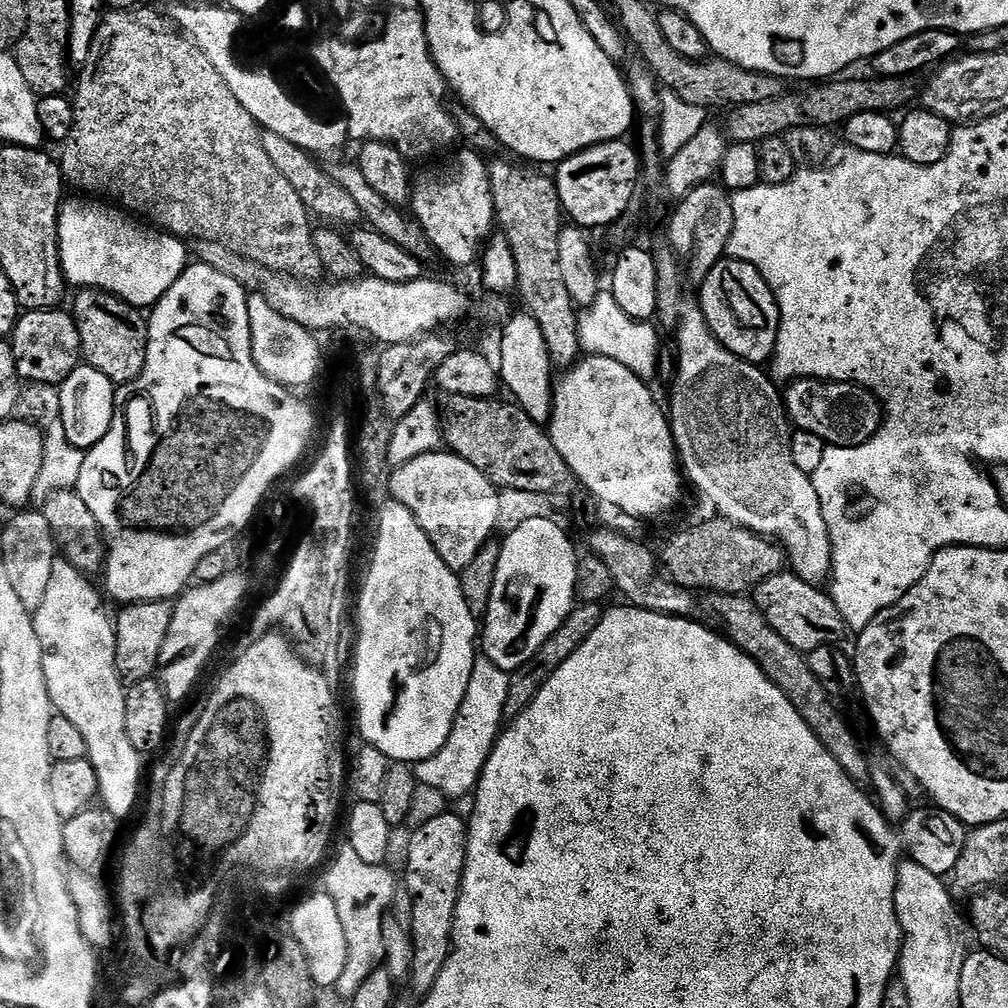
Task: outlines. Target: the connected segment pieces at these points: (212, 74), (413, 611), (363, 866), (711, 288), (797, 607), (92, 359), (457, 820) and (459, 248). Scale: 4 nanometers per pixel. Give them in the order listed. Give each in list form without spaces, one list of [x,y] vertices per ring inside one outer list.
[[[137,6],[127,10],[109,11],[101,20],[100,29],[96,31],[94,38],[94,46],[90,50],[90,58],[82,66],[81,72],[84,73],[80,76],[80,85],[76,88],[76,96],[74,95],[72,109],[76,124],[72,127],[72,137],[66,141],[65,148],[68,149],[64,152],[64,160],[62,156],[65,181],[71,187],[73,184],[74,187],[81,188],[84,191],[81,193],[84,194],[97,192],[100,195],[97,197],[100,198],[116,196],[115,203],[121,209],[132,214],[139,214],[157,229],[173,236],[181,238],[196,236],[197,241],[213,240],[264,268],[271,268],[273,272],[283,272],[285,276],[294,276],[297,280],[319,281],[325,275],[326,269],[315,246],[313,217],[302,202],[302,198],[298,198],[298,190],[294,190],[294,186],[281,174],[278,166],[274,166],[270,154],[266,152],[260,125],[254,118],[250,118],[246,106],[242,106],[242,102],[234,98],[222,74],[214,70],[214,62],[206,58],[206,54],[192,39],[173,27],[167,15],[164,16],[159,16],[152,8]]]
[[[388,500],[386,503],[379,505],[380,512],[380,533],[376,536],[376,549],[372,552],[372,565],[368,568],[368,577],[364,580],[364,589],[360,592],[360,609],[356,612],[356,624],[360,627],[360,633],[356,636],[356,665],[352,668],[352,692],[356,695],[356,716],[360,719],[360,732],[364,735],[362,738],[364,744],[372,744],[378,750],[382,750],[382,754],[386,754],[388,759],[393,762],[402,764],[417,765],[420,761],[430,758],[434,754],[438,754],[438,750],[442,750],[442,746],[446,742],[446,738],[450,738],[450,730],[454,726],[454,718],[458,714],[458,706],[462,706],[462,698],[466,698],[466,686],[470,686],[470,670],[474,670],[474,662],[478,655],[478,620],[473,616],[470,606],[466,606],[466,598],[462,598],[462,586],[457,573],[450,570],[450,566],[446,566],[446,562],[442,562],[442,558],[438,554],[438,550],[434,550],[434,546],[430,542],[430,538],[426,534],[426,530],[422,530],[422,526],[418,522],[418,518],[414,516],[407,506],[397,500]]]
[[[345,856],[338,857],[336,861],[333,859],[327,865],[328,873],[324,876],[322,888],[330,898],[334,898],[334,906],[338,906],[338,919],[342,922],[342,931],[346,934],[348,947],[346,970],[342,970],[342,978],[338,978],[334,992],[335,995],[351,998],[358,986],[362,986],[362,982],[370,978],[375,968],[381,967],[384,963],[382,922],[384,917],[389,915],[398,876],[388,869],[387,863],[367,864]]]
[[[731,258],[718,261],[699,285],[698,303],[710,330],[726,350],[751,364],[764,366],[771,361],[780,329],[780,311],[766,278],[752,264]]]
[[[791,570],[766,578],[754,589],[754,599],[766,622],[770,622],[770,626],[774,626],[774,630],[778,630],[778,634],[799,652],[807,654],[818,650],[818,646],[839,645],[846,633],[844,619],[838,614],[838,606],[834,606],[831,595]]]
[[[86,288],[75,293],[74,315],[82,356],[91,367],[98,369],[117,386],[135,385],[146,366],[148,353],[149,317],[139,308],[127,304],[121,296],[102,292],[98,288]]]
[[[443,812],[438,818],[426,822],[426,826],[415,829],[408,840],[408,873],[402,880],[413,895],[414,962],[410,985],[420,998],[427,997],[434,982],[438,982],[438,974],[452,951],[452,927],[468,853],[468,825],[465,817],[455,816],[454,812]]]
[[[466,148],[456,153],[452,161],[446,166],[430,168],[422,173],[417,173],[413,181],[412,199],[410,208],[423,226],[424,233],[427,234],[433,249],[439,252],[450,262],[464,266],[472,263],[479,257],[482,245],[486,239],[491,237],[495,227],[495,212],[493,210],[493,191],[490,190],[490,178],[488,164],[486,160],[478,155],[475,149]]]

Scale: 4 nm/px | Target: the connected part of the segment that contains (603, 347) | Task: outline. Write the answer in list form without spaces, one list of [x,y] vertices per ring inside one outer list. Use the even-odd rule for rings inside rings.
[[[604,290],[593,304],[587,305],[579,313],[581,353],[602,358],[614,358],[614,362],[622,362],[626,370],[630,370],[637,378],[652,382],[660,372],[660,336],[656,333],[655,323],[646,320],[635,320],[618,306],[611,291]]]

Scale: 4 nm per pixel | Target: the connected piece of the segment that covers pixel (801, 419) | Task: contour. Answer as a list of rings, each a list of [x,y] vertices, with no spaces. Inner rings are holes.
[[[797,378],[783,389],[782,395],[789,421],[801,432],[818,434],[829,446],[859,448],[884,422],[885,411],[879,398],[869,388],[845,380]]]

